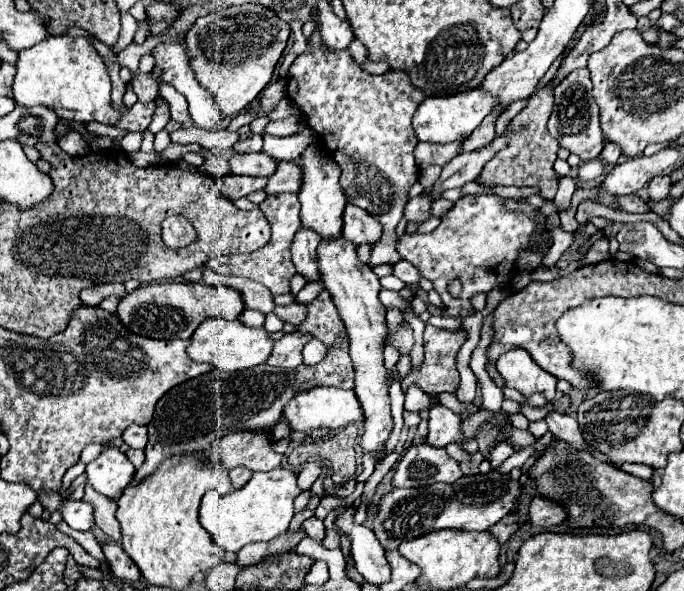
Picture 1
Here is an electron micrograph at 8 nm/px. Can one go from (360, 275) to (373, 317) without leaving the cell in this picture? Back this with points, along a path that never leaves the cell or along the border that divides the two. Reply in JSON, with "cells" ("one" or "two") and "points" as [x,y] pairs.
{"cells":"one","points":[[367,295]]}

